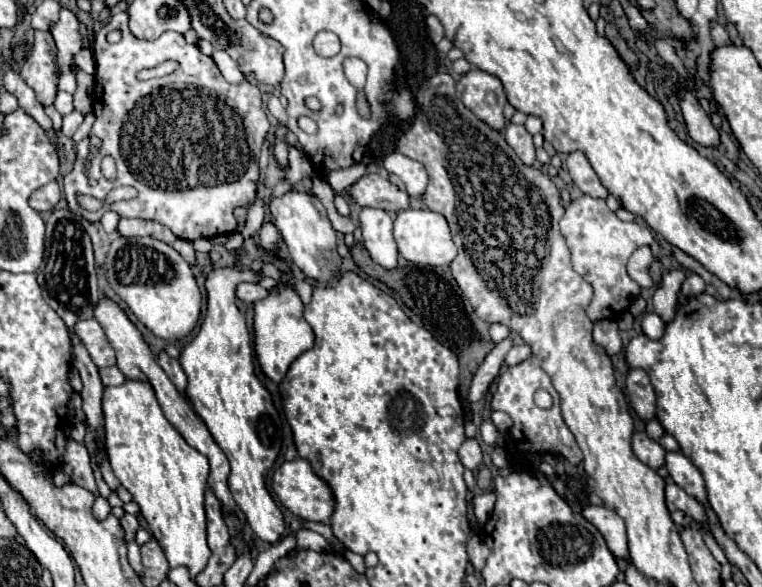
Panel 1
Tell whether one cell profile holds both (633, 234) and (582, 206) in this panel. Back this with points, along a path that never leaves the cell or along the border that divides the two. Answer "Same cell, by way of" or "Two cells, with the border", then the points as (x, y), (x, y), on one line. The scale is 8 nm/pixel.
Same cell, by way of (630, 231)

